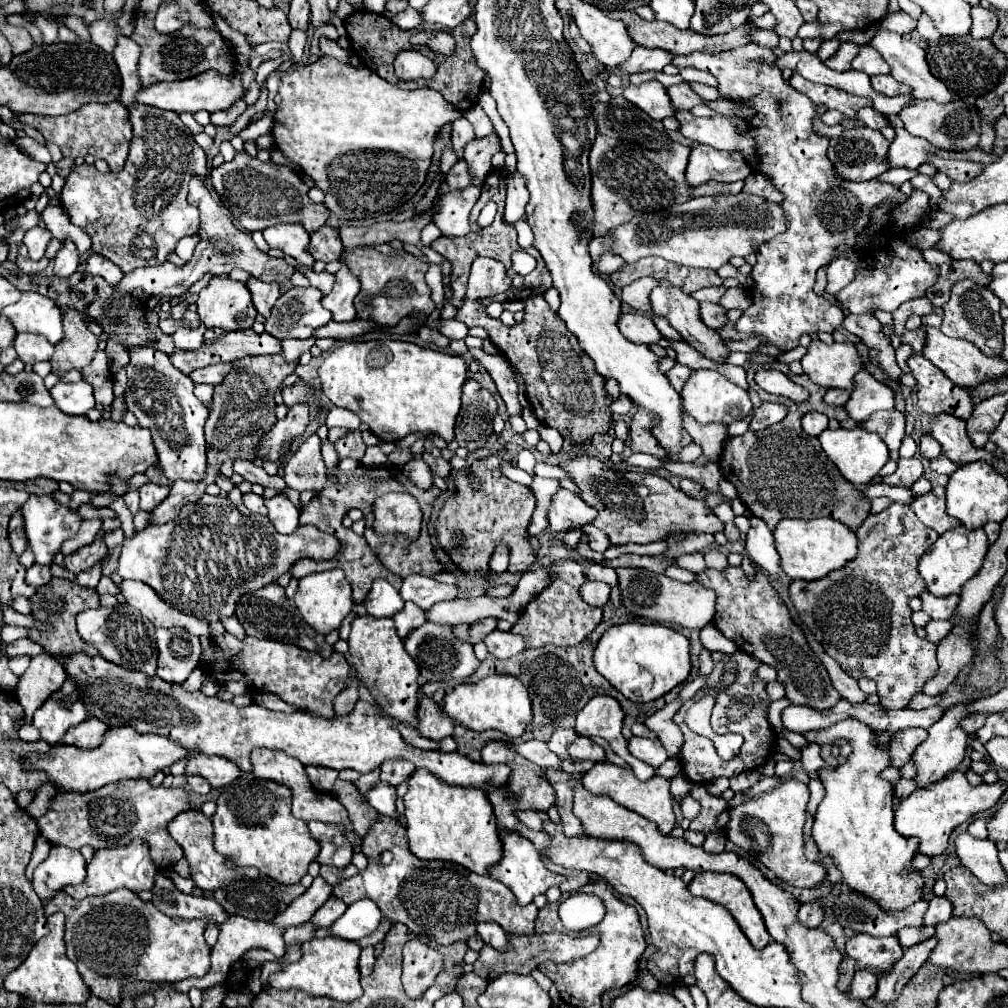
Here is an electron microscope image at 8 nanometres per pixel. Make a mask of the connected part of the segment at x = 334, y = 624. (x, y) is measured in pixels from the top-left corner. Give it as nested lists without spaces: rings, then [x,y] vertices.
[[[325,570],[317,574],[309,574],[299,580],[297,594],[293,596],[303,620],[319,634],[329,634],[331,630],[341,628],[341,622],[349,616],[353,610],[353,598],[351,598],[351,584],[345,578],[343,570]]]

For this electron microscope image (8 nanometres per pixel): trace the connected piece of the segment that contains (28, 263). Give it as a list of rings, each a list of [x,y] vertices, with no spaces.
[[[17,256],[17,266],[19,266],[19,270],[21,272],[25,272],[25,274],[39,274],[41,270],[45,270],[47,268],[47,264],[51,262],[47,256],[43,256],[39,262],[35,262],[35,260],[31,260],[31,258],[25,258],[25,256]]]

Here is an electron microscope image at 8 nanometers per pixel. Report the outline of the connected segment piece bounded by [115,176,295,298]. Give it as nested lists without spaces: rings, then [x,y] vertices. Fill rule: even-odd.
[[[199,176],[191,178],[187,200],[189,200],[189,204],[195,204],[199,208],[199,212],[201,212],[201,226],[199,226],[199,232],[197,232],[197,236],[201,240],[199,240],[199,244],[195,248],[193,258],[189,262],[185,262],[183,266],[175,266],[171,262],[165,262],[165,264],[153,266],[153,268],[135,268],[129,274],[125,274],[123,280],[115,286],[119,292],[131,294],[133,290],[141,288],[147,298],[151,298],[151,296],[173,298],[173,296],[183,296],[205,274],[227,276],[231,270],[241,268],[241,270],[249,272],[251,276],[255,276],[255,278],[259,278],[263,282],[279,282],[281,284],[281,282],[289,280],[289,276],[295,272],[295,268],[289,266],[283,258],[271,258],[269,254],[261,252],[255,246],[255,242],[251,240],[249,232],[243,232],[237,226],[233,226],[233,220],[215,202],[215,198],[211,196],[209,186]]]

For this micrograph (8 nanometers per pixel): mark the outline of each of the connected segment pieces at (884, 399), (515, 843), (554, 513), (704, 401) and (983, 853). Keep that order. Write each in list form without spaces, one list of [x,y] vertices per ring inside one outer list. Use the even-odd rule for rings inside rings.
[[[861,370],[855,376],[855,388],[849,402],[845,404],[845,410],[861,426],[879,410],[895,410],[893,390],[877,382],[867,370]]]
[[[501,832],[501,842],[503,842],[503,858],[489,868],[489,874],[503,882],[507,888],[511,888],[511,892],[517,896],[519,904],[529,904],[533,900],[533,896],[537,894],[545,894],[551,886],[559,886],[563,876],[561,874],[553,874],[549,872],[541,862],[539,862],[539,852],[535,850],[535,846],[531,844],[531,840],[523,838],[521,834],[515,832]]]
[[[559,488],[551,498],[547,518],[553,532],[569,532],[573,528],[589,524],[595,518],[595,510],[587,506],[577,494]]]
[[[695,370],[681,390],[681,398],[685,404],[685,412],[693,416],[699,424],[711,424],[711,422],[723,422],[729,424],[733,420],[743,420],[753,410],[753,404],[749,400],[747,390],[739,388],[737,384],[729,382],[723,374],[715,370]]]
[[[961,832],[955,838],[955,852],[961,864],[971,870],[971,874],[975,874],[983,884],[999,886],[999,882],[1005,882],[1007,874],[999,864],[997,846],[991,840],[979,840],[969,832]]]

